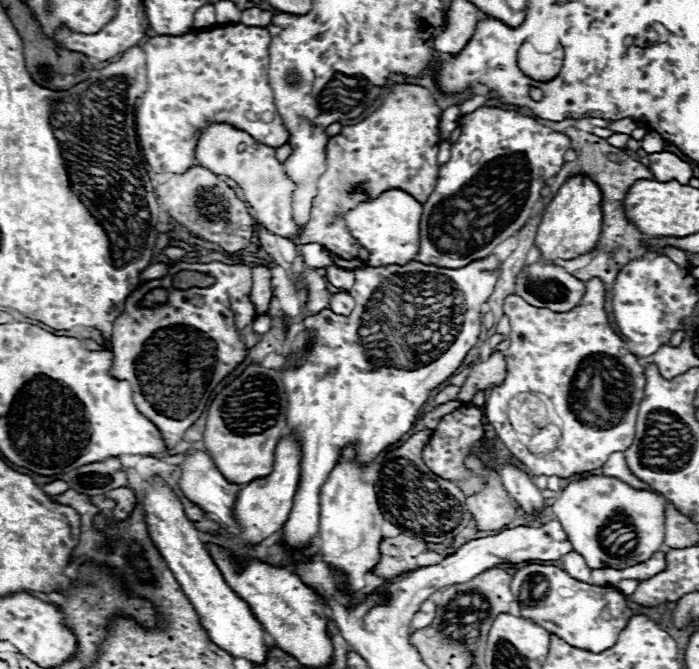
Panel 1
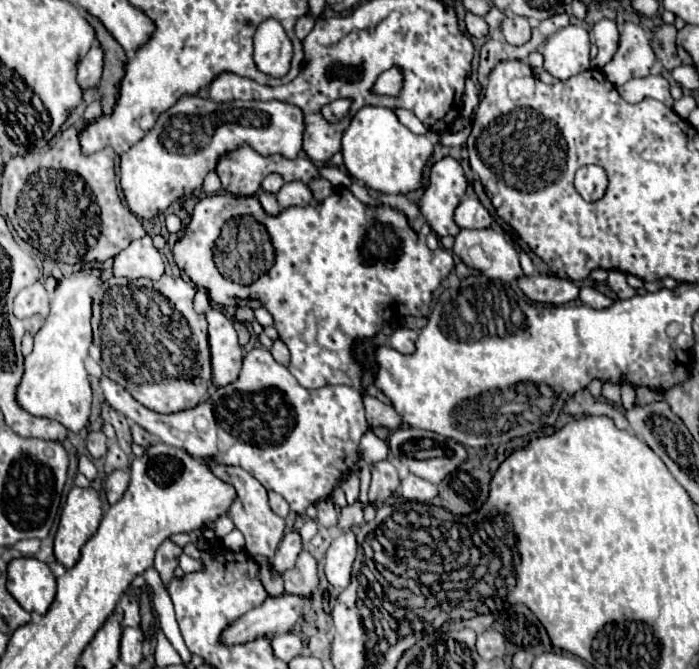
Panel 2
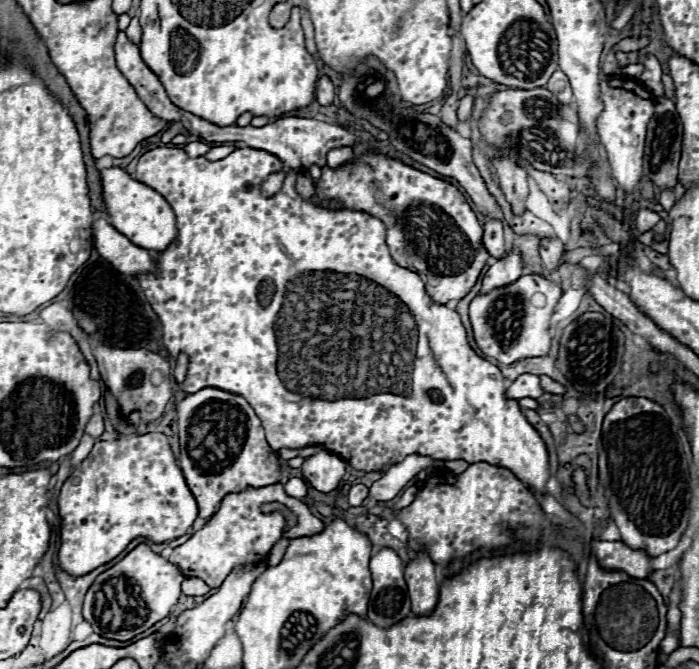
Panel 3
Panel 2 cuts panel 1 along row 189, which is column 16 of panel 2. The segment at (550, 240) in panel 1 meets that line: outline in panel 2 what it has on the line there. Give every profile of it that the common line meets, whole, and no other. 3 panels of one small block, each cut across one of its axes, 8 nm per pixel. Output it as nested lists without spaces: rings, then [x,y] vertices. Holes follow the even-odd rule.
[[[18,558],[8,566],[8,590],[24,610],[46,614],[56,596],[56,578],[48,564]]]

